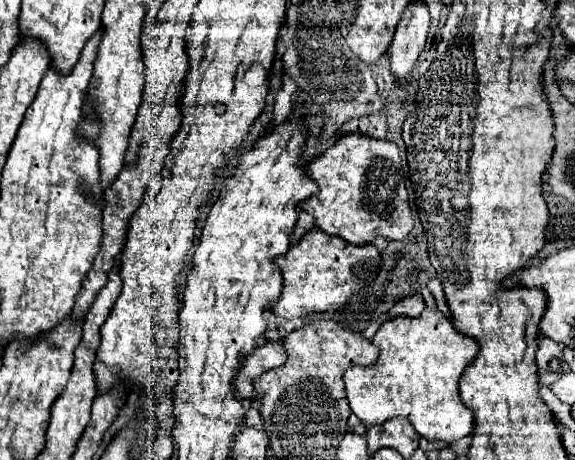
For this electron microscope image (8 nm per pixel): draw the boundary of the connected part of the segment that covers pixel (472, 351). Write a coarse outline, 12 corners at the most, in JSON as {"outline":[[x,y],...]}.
{"outline":[[438,309],[394,317],[344,375],[364,425],[472,435],[458,381],[480,345]]}

